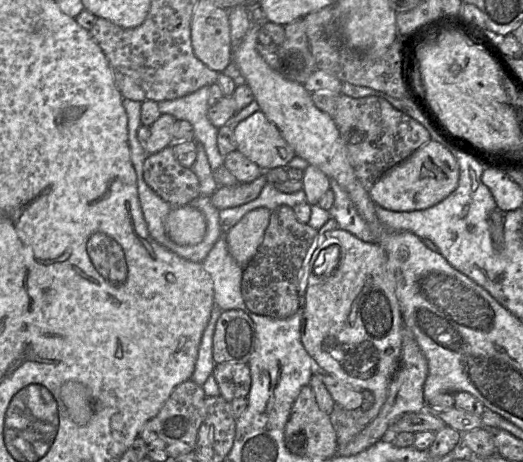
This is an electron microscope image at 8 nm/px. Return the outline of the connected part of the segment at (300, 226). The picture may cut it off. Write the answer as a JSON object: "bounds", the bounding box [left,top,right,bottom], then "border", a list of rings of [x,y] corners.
{"bounds":[241,205,318,319],"border":[[[281,205],[271,211],[263,240],[248,265],[243,270],[241,292],[245,305],[254,313],[285,319],[301,307],[298,283],[300,268],[307,255],[312,255],[318,230],[300,222],[293,207]]]}

